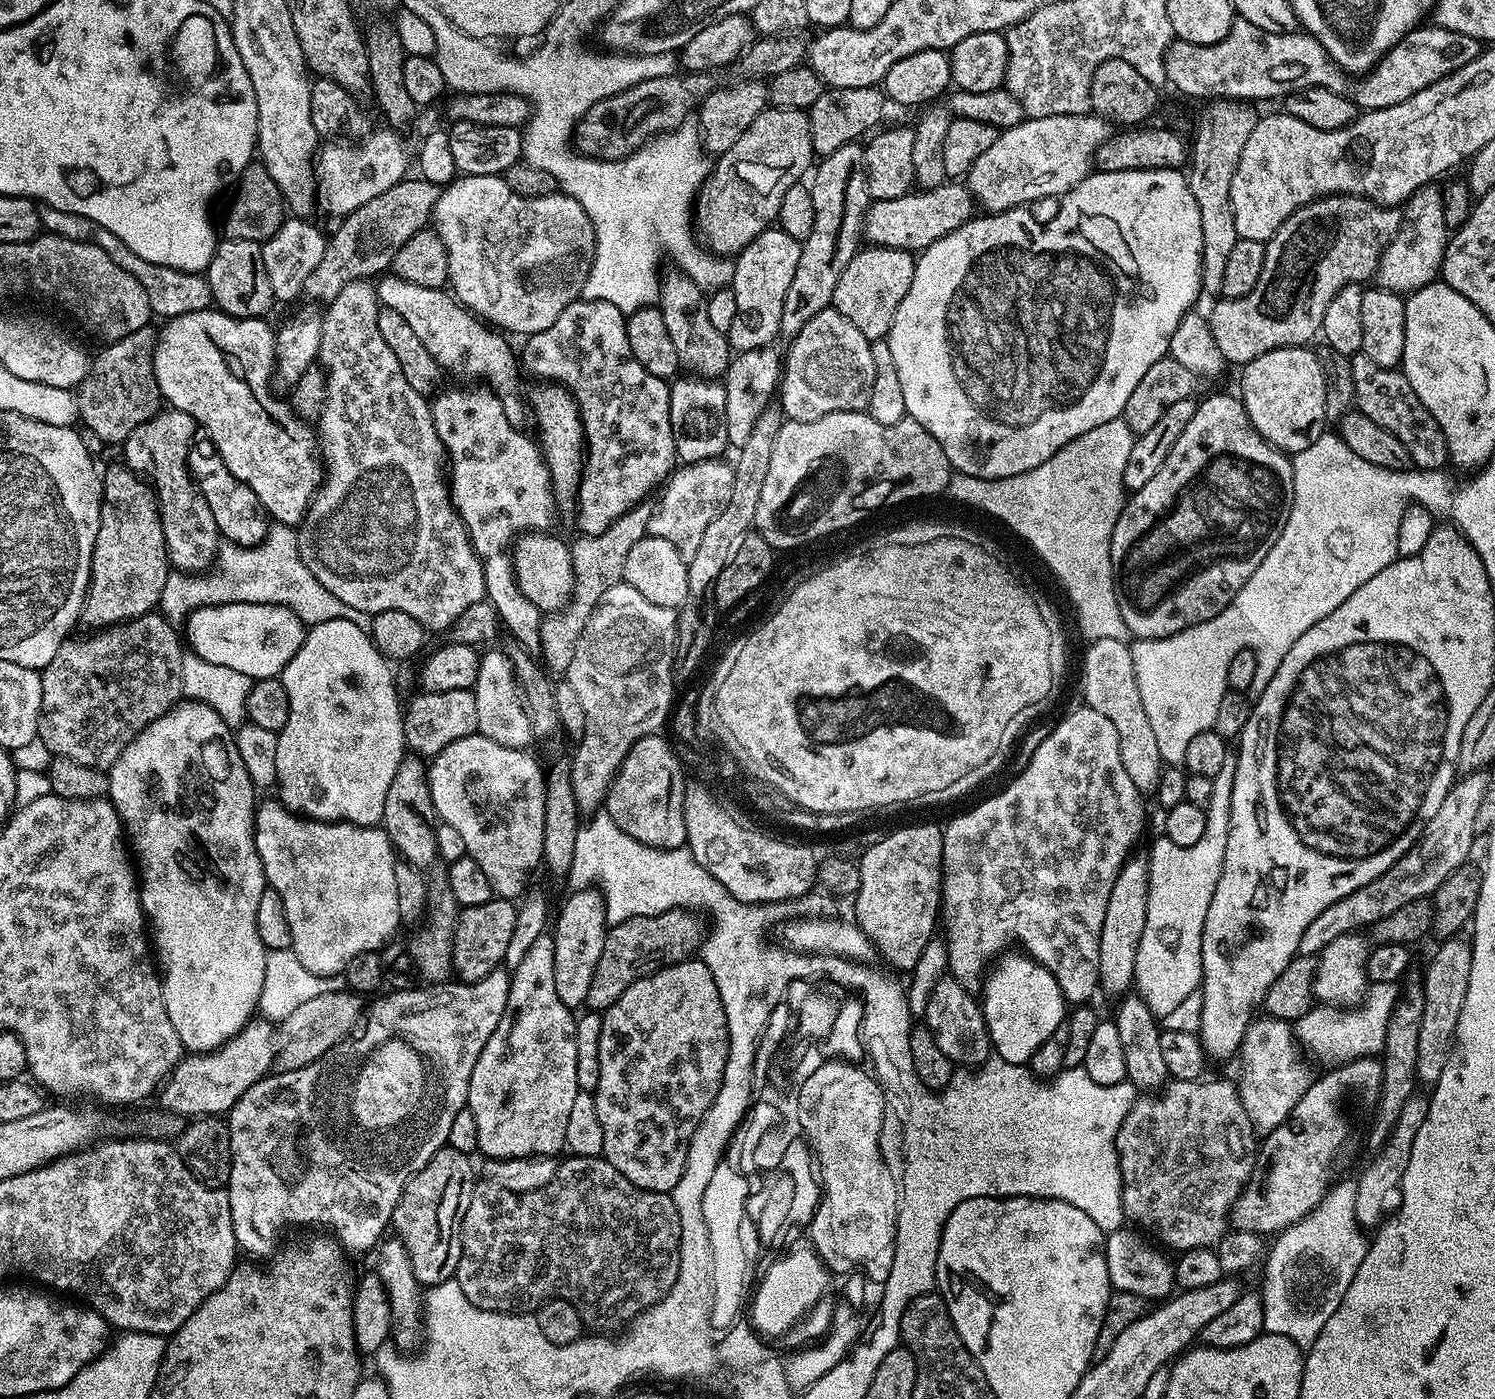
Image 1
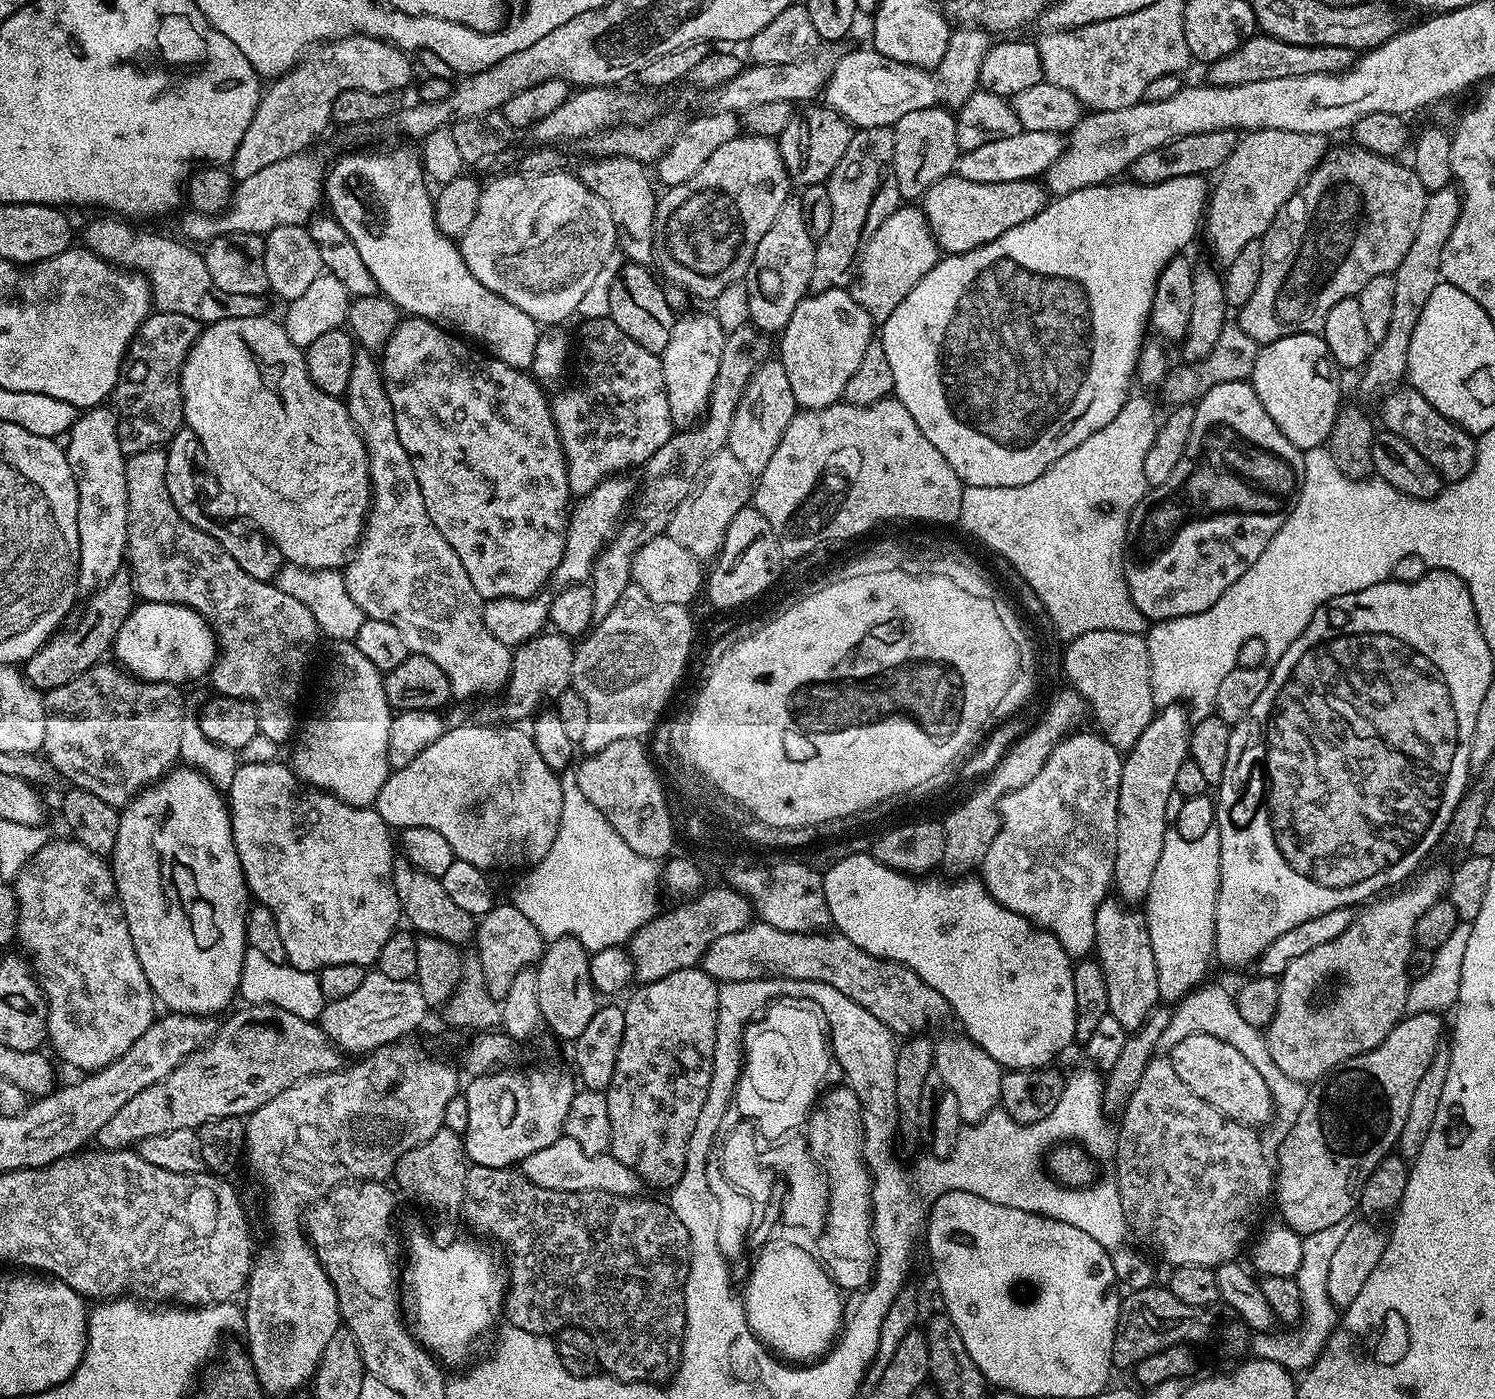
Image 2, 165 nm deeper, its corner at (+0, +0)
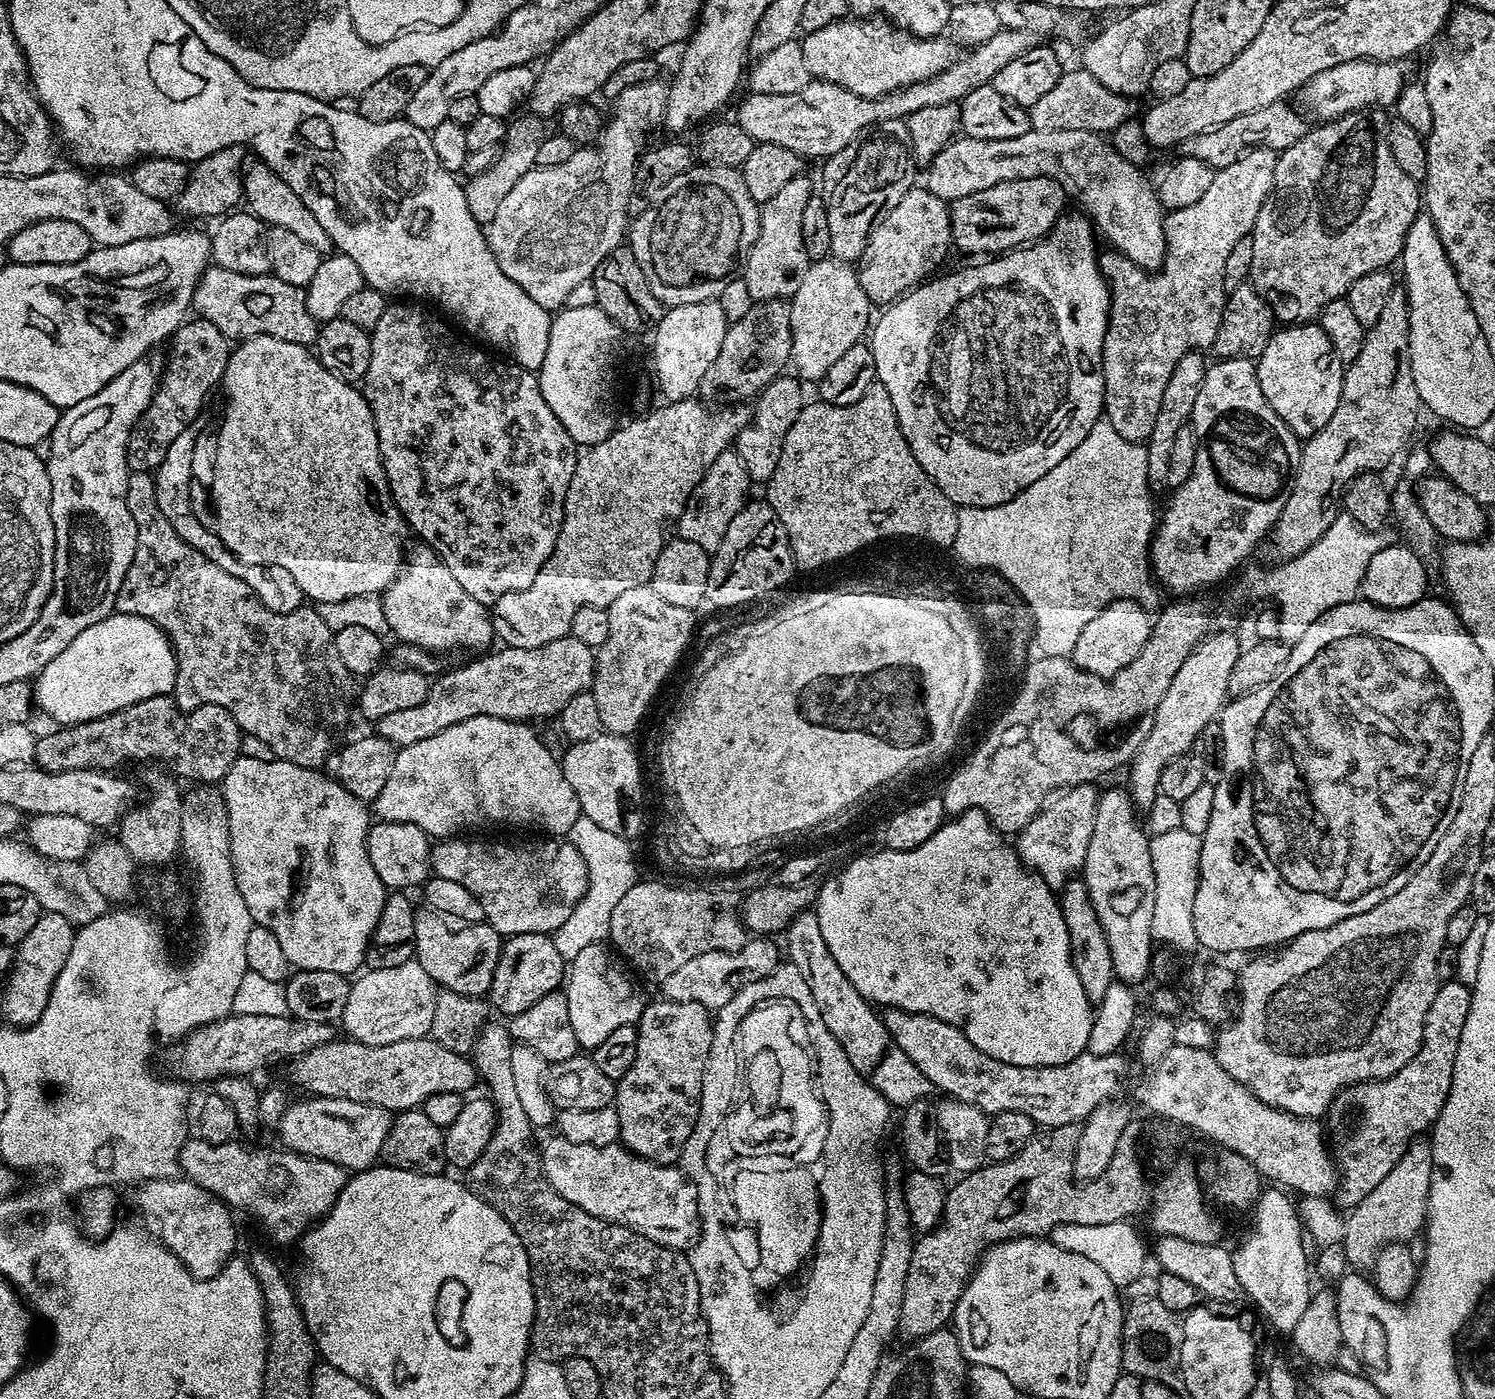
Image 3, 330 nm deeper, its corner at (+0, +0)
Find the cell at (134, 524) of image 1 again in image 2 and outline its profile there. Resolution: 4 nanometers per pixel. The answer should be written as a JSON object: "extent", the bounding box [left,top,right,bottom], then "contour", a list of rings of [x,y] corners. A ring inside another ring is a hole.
{"extent":[22,570,134,693],"contour":[[[124,570],[117,572],[114,578],[110,578],[110,582],[106,582],[103,588],[91,593],[87,600],[88,605],[85,606],[80,621],[69,632],[57,631],[48,643],[42,645],[28,660],[23,661],[22,671],[25,678],[41,693],[58,686],[66,686],[66,682],[78,678],[78,674],[101,663],[107,657],[104,655],[112,652],[112,641],[134,607],[131,575]]]}

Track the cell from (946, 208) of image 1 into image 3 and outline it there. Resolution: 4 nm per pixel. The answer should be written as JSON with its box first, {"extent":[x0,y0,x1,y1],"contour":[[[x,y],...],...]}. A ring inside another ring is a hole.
{"extent":[951,176,1065,258],"contour":[[[1045,176],[986,186],[986,190],[978,190],[978,194],[966,194],[966,198],[951,201],[953,245],[972,256],[978,256],[974,258],[980,258],[983,252],[1003,254],[1043,240],[1060,217],[1065,215],[1064,203],[1064,187],[1056,179]]]}

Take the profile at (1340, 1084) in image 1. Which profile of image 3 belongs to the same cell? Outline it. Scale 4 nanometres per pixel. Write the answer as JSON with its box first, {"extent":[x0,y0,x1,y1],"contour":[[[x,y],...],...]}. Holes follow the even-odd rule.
{"extent":[1326,978,1471,1210],"contour":[[[1455,978],[1441,983],[1438,994],[1434,998],[1434,1002],[1430,1006],[1430,1010],[1424,1019],[1422,1042],[1418,1046],[1418,1054],[1414,1054],[1414,1058],[1410,1058],[1410,1062],[1406,1066],[1402,1066],[1402,1070],[1398,1070],[1398,1074],[1394,1074],[1385,1080],[1367,1080],[1361,1084],[1352,1084],[1349,1088],[1341,1090],[1341,1092],[1332,1099],[1332,1105],[1328,1108],[1326,1113],[1326,1121],[1328,1120],[1328,1128],[1326,1124],[1326,1136],[1330,1141],[1330,1155],[1338,1173],[1338,1187],[1334,1193],[1334,1200],[1341,1209],[1351,1210],[1355,1208],[1358,1202],[1362,1202],[1362,1198],[1366,1198],[1366,1194],[1370,1194],[1370,1190],[1374,1190],[1374,1186],[1378,1186],[1378,1182],[1382,1182],[1382,1178],[1386,1178],[1386,1174],[1390,1174],[1390,1170],[1394,1170],[1398,1158],[1402,1158],[1402,1154],[1406,1154],[1406,1146],[1408,1143],[1411,1142],[1413,1138],[1427,1133],[1429,1129],[1431,1129],[1432,1123],[1438,1118],[1442,1106],[1446,1106],[1446,1094],[1450,1094],[1450,1086],[1452,1085],[1454,1058],[1458,1054],[1458,1042],[1462,1038],[1462,1026],[1466,1026],[1466,1014],[1470,1012],[1471,997],[1471,987],[1467,984],[1461,984],[1460,981]]]}

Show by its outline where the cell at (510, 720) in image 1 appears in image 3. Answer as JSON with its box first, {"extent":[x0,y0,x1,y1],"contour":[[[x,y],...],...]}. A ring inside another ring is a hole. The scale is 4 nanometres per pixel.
{"extent":[382,547,494,654],"contour":[[[419,547],[413,552],[411,549],[406,563],[394,578],[394,582],[390,582],[390,586],[385,588],[382,593],[388,632],[396,635],[397,641],[413,644],[423,648],[425,652],[433,654],[456,652],[459,648],[464,652],[472,652],[468,654],[476,654],[487,649],[491,645],[488,643],[493,643],[494,640],[489,609],[481,601],[470,598],[470,594],[466,594],[466,590],[462,590],[462,585],[455,580],[454,574],[450,574],[450,570],[446,570],[446,566],[440,563],[440,557],[433,548]]]}

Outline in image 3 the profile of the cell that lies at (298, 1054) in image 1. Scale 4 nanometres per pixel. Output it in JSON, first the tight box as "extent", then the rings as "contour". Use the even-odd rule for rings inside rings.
{"extent":[342,958,437,1046],"contour":[[[415,958],[402,962],[402,966],[390,966],[390,970],[368,970],[351,981],[350,998],[346,998],[346,1010],[342,1025],[351,1039],[370,1046],[386,1046],[390,1042],[402,1042],[406,1038],[428,1036],[433,1021],[437,985],[432,983],[430,974],[422,970]]]}

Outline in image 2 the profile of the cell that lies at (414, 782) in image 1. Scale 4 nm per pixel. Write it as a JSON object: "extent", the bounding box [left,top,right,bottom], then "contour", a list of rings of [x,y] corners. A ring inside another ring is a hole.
{"extent":[392,854,477,946],"contour":[[[400,854],[392,861],[392,881],[403,919],[409,920],[413,924],[411,927],[420,936],[433,936],[457,946],[464,946],[467,940],[469,943],[475,937],[477,917],[466,914],[466,910],[462,910],[453,902],[450,894],[446,894],[439,876],[431,876],[413,868],[412,863]]]}

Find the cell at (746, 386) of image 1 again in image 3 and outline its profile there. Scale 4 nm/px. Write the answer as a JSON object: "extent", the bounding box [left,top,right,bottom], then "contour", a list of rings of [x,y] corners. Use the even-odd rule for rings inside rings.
{"extent":[734,374,806,485],"contour":[[[781,374],[771,380],[760,395],[755,397],[756,409],[751,409],[747,426],[736,435],[734,450],[742,458],[742,466],[746,466],[746,474],[753,485],[763,485],[778,467],[778,458],[782,458],[782,442],[786,442],[790,426],[794,426],[806,403],[800,387],[801,381],[792,374]]]}

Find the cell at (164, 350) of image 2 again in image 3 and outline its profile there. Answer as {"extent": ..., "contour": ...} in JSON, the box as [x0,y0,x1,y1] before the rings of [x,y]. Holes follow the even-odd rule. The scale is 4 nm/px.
{"extent":[126,318,230,473],"contour":[[[199,318],[185,319],[180,329],[170,337],[171,344],[168,364],[166,360],[154,398],[138,418],[128,439],[126,462],[129,472],[155,473],[156,468],[162,466],[162,458],[166,458],[166,450],[170,450],[174,438],[178,438],[182,430],[197,423],[196,415],[203,410],[212,387],[215,384],[217,387],[224,379],[230,342],[222,334],[222,330],[214,326],[214,322]]]}

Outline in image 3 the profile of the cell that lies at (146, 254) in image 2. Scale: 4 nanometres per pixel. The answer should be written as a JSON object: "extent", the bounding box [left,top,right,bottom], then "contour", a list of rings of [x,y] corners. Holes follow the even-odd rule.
{"extent":[191,266,320,346],"contour":[[[209,266],[196,282],[191,311],[199,319],[214,322],[229,342],[249,340],[251,336],[269,336],[282,338],[282,342],[312,346],[320,332],[320,324],[310,310],[306,310],[304,289],[290,286],[290,282],[282,282],[282,278],[271,274],[247,276]]]}

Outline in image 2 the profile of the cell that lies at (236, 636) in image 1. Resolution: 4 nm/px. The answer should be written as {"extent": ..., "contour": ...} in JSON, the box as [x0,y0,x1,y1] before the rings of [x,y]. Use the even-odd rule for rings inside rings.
{"extent":[112,602,217,686],"contour":[[[166,602],[137,603],[132,613],[122,622],[115,640],[112,641],[115,663],[123,671],[142,680],[177,686],[184,686],[187,680],[196,680],[199,676],[207,677],[216,660],[217,651],[216,634],[204,617],[199,616],[193,608]]]}

